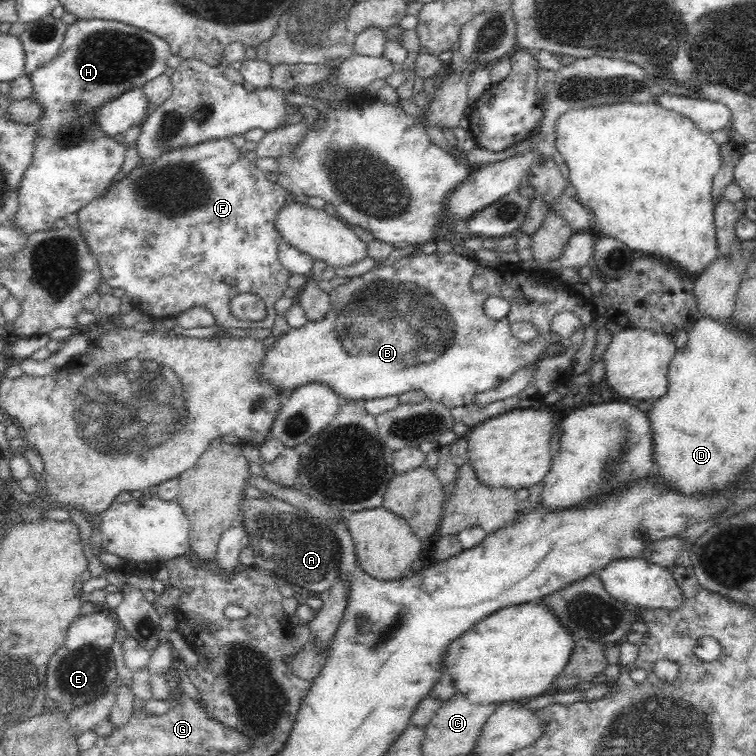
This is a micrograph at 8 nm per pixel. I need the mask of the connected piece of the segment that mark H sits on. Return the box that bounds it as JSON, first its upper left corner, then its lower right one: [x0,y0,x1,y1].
[12,18,171,235]

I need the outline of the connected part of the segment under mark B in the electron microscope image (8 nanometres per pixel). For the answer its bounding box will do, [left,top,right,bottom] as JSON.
[261,249,598,428]

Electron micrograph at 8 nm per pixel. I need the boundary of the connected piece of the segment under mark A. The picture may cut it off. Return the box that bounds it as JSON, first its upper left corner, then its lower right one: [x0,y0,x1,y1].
[241,498,341,594]

